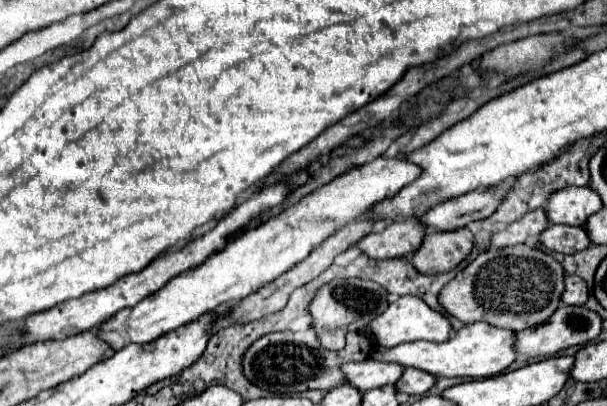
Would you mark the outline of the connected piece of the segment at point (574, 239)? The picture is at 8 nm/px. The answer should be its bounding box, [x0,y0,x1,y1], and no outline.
[540,224,590,254]

